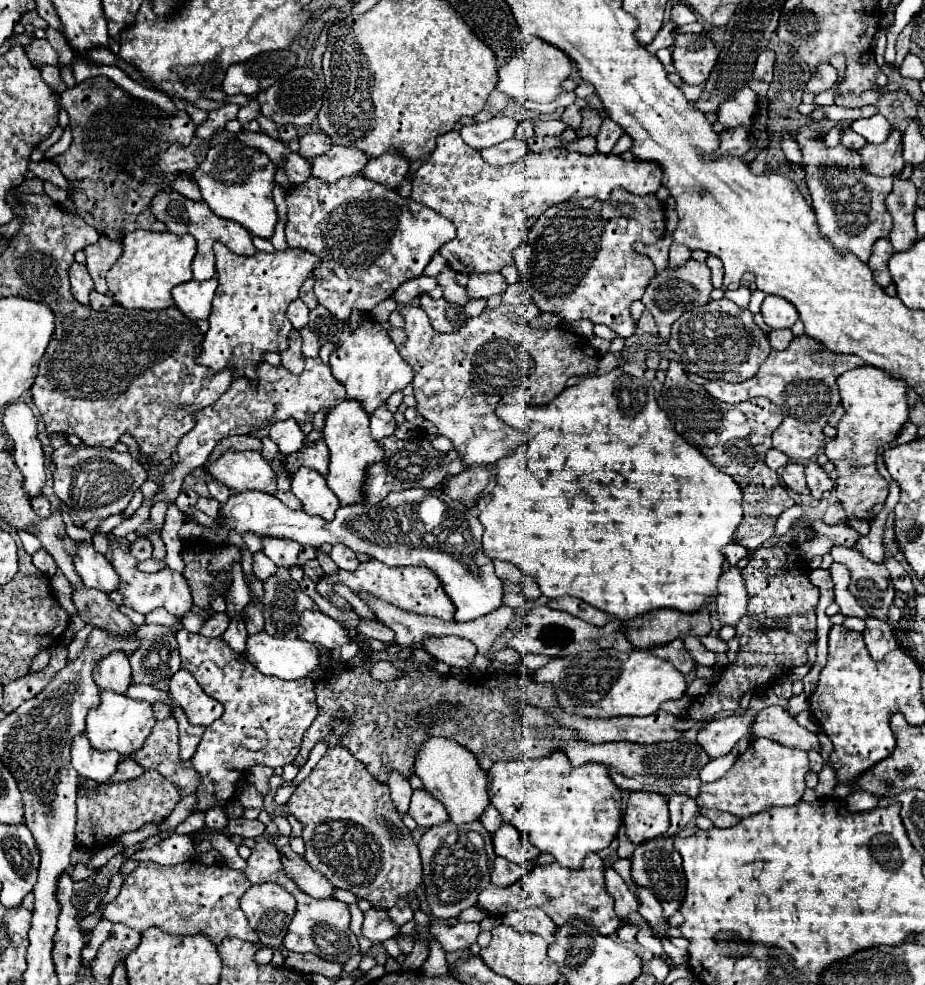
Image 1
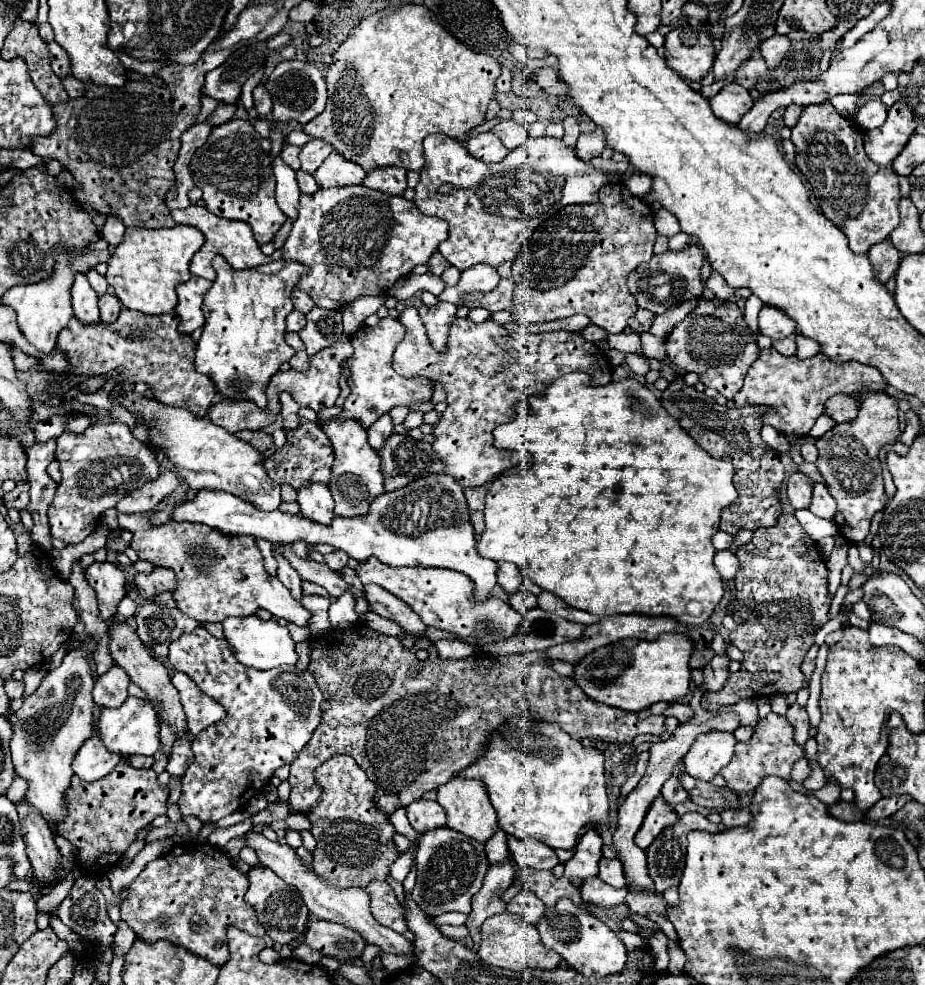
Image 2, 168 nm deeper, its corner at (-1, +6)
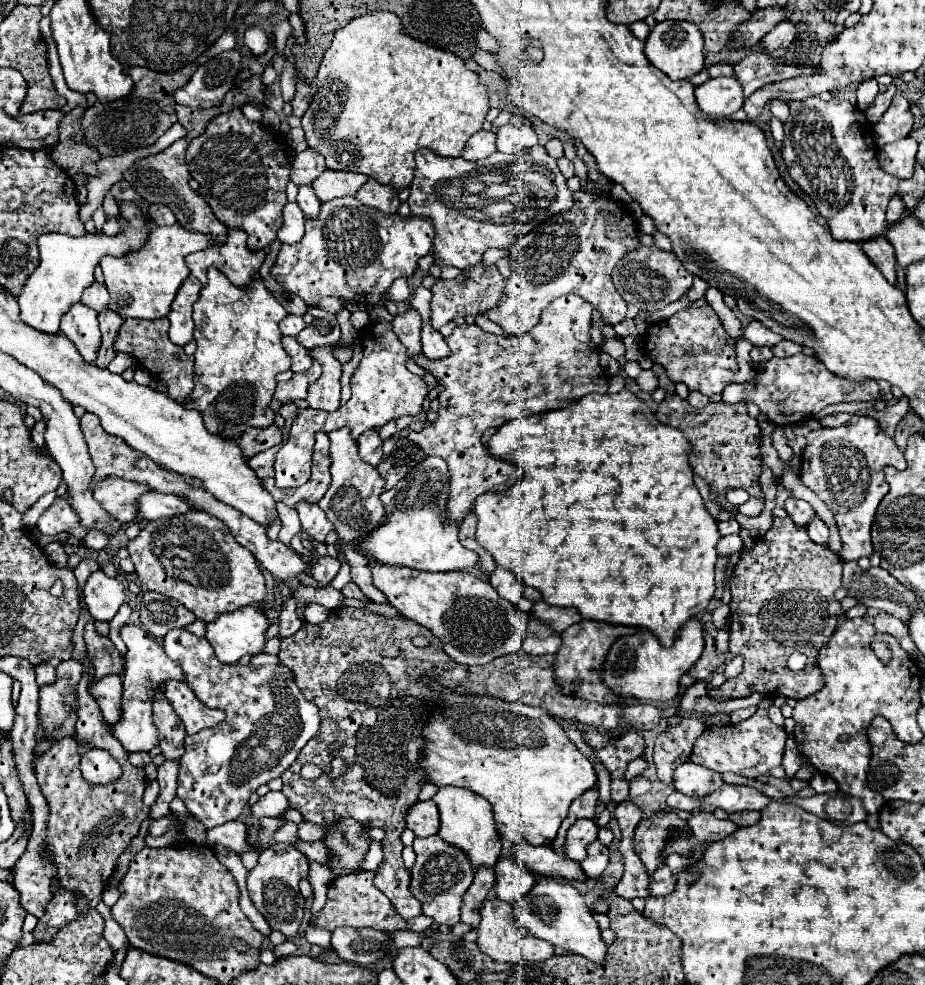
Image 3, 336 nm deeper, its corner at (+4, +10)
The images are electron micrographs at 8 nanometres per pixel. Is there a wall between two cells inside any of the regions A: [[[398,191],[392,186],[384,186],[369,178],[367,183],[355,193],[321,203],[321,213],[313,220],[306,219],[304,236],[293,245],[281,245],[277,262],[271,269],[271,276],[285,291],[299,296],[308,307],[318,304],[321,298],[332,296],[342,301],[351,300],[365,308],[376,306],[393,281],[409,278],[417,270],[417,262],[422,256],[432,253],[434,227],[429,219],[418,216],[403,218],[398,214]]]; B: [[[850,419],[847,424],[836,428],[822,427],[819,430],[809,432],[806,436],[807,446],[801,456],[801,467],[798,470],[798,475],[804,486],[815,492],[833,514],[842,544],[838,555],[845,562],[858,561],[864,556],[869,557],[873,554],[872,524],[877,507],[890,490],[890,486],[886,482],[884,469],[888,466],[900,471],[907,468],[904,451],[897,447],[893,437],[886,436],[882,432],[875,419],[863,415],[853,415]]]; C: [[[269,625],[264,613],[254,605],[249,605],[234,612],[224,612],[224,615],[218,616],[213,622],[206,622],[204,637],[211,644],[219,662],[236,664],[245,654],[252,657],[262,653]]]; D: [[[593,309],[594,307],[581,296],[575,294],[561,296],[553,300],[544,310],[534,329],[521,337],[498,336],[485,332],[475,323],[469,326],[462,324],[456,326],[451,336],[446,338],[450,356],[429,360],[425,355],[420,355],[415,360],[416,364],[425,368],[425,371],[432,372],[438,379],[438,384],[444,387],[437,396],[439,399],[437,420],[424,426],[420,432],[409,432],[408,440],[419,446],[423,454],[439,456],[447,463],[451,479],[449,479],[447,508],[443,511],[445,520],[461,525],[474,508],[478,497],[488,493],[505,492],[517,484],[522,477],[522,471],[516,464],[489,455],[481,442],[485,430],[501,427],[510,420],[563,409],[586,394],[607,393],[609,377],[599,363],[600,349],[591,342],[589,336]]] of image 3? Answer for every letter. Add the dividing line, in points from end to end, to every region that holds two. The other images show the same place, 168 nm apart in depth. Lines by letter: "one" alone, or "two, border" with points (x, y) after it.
A: two, border (353, 198), (369, 207), (375, 207), (387, 215), (397, 214)
B: one
C: one
D: one

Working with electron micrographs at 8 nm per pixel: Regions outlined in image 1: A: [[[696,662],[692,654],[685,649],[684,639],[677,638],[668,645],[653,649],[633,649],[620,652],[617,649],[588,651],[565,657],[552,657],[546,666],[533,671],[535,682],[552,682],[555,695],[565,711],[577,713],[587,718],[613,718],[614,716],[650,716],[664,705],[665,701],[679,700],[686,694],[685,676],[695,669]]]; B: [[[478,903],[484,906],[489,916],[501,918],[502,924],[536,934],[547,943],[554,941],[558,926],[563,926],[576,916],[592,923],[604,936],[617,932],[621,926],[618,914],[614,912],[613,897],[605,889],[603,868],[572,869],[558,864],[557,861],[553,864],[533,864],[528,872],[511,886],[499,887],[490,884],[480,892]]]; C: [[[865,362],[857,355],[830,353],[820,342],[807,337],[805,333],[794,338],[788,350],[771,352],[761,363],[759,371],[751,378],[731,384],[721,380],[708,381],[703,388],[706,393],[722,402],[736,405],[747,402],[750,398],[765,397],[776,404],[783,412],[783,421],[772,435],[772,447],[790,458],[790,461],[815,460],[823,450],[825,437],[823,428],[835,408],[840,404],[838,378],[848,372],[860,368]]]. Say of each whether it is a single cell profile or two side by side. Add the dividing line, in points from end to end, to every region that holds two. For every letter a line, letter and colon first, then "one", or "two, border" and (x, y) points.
A: two, border (649, 651), (664, 658), (683, 673)
B: two, border (500, 917), (507, 911), (540, 907), (557, 926)
C: one

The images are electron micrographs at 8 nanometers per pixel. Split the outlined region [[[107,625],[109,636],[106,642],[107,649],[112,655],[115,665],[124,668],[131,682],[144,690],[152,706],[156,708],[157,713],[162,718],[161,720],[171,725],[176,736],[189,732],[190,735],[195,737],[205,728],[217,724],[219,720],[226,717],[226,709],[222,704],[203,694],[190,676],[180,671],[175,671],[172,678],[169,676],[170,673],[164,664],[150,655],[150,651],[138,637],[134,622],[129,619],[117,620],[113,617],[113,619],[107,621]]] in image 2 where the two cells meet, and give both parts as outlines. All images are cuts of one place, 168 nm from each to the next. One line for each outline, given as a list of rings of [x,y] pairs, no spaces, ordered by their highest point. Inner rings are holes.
[[[113,617],[113,619],[107,621],[107,625],[107,634],[109,636],[106,642],[107,649],[112,655],[115,665],[124,668],[131,682],[144,690],[152,706],[156,708],[157,713],[162,718],[161,720],[171,725],[176,736],[187,732],[186,715],[180,702],[179,694],[171,682],[170,673],[162,662],[150,655],[150,651],[144,646],[144,643],[142,643],[142,640],[140,640],[136,633],[134,622],[129,619],[117,620]]]
[[[175,671],[171,682],[176,688],[187,720],[187,732],[193,737],[226,717],[226,709],[200,691],[198,685],[184,672]]]

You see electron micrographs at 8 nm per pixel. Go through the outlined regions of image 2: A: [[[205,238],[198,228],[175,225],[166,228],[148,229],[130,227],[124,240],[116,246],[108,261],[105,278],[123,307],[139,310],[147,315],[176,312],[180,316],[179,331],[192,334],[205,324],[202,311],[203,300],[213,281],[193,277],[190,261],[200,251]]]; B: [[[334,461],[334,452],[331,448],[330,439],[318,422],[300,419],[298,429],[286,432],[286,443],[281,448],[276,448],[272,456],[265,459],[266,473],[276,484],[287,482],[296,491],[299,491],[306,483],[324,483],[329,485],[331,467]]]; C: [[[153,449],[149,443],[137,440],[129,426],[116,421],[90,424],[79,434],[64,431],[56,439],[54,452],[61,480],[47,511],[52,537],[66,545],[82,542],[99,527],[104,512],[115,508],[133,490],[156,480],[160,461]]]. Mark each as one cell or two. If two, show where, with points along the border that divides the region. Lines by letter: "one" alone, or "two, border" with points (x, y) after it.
A: two, border (192, 277), (181, 281), (174, 288), (177, 297), (175, 310)
B: one
C: one

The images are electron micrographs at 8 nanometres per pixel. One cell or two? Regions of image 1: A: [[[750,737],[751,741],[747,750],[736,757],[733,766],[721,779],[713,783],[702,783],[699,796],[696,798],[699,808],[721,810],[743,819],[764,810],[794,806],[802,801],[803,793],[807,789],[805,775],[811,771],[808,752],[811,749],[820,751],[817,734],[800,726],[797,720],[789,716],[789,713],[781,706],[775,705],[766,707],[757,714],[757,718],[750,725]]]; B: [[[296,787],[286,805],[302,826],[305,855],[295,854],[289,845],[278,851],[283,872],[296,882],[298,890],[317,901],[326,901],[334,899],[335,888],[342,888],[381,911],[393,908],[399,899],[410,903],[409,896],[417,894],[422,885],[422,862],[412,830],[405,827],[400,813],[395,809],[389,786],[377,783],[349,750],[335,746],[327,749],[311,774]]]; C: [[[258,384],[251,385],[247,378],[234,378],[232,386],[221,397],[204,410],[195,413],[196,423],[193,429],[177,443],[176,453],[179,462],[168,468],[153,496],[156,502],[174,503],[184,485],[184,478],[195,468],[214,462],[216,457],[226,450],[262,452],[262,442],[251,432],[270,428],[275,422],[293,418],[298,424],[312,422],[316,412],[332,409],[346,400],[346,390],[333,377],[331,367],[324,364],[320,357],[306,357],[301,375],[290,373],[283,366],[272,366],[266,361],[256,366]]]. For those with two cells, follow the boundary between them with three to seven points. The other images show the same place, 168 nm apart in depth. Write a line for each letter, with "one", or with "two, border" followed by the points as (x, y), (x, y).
A: two, border (751, 739), (764, 736), (774, 741), (778, 740), (789, 747), (801, 748), (807, 752)
B: two, border (304, 856), (304, 859), (310, 865), (322, 873), (336, 887)
C: two, border (250, 435), (236, 434), (224, 437), (213, 448), (207, 458), (208, 462)

